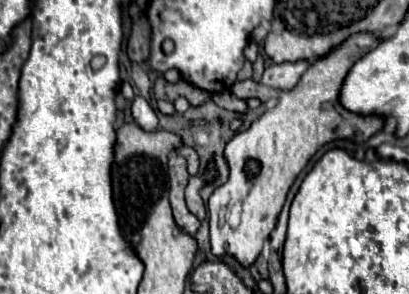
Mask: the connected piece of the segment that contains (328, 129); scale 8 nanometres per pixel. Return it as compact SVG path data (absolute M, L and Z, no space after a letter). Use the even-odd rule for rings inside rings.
M373 33L351 35L327 57L309 65L293 91L277 91L277 105L267 109L247 131L239 131L227 143L225 159L229 163L229 181L209 197L213 255L231 253L241 265L251 265L259 257L263 241L273 231L287 193L307 161L329 141L355 139L363 143L383 129L385 119L381 115L351 113L339 99L349 69L379 43L381 37ZM247 159L261 161L261 173L257 177L245 177L243 165Z

